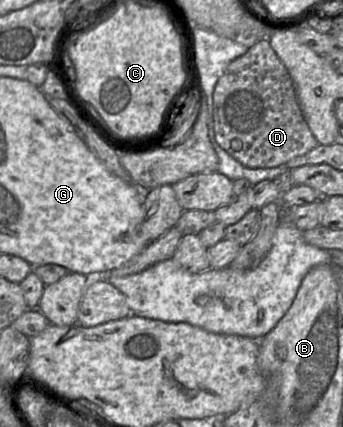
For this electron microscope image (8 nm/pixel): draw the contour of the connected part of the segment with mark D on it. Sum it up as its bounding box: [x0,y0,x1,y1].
[213,39,319,168]

